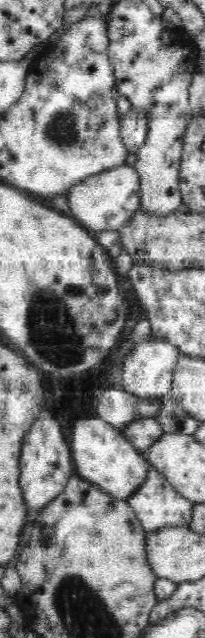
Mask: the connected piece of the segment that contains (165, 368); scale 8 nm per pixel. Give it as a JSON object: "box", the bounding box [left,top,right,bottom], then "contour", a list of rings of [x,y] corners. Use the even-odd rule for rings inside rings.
{"box":[122,335,181,401],"contour":[[[148,335],[146,340],[135,344],[131,349],[128,351],[128,356],[122,360],[122,389],[135,398],[147,401],[154,401],[168,395],[172,386],[174,370],[181,355],[179,348],[166,341],[156,340],[153,335]]]}

